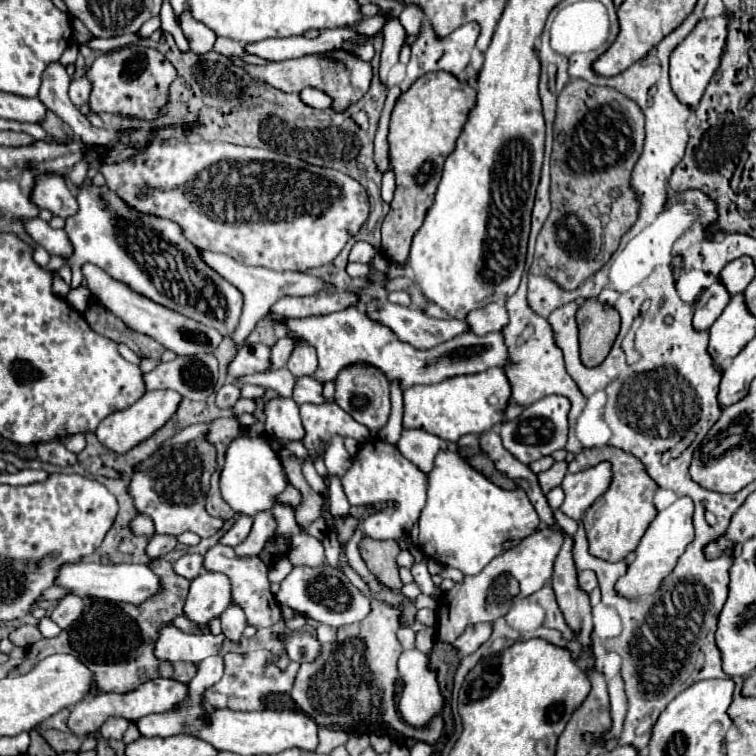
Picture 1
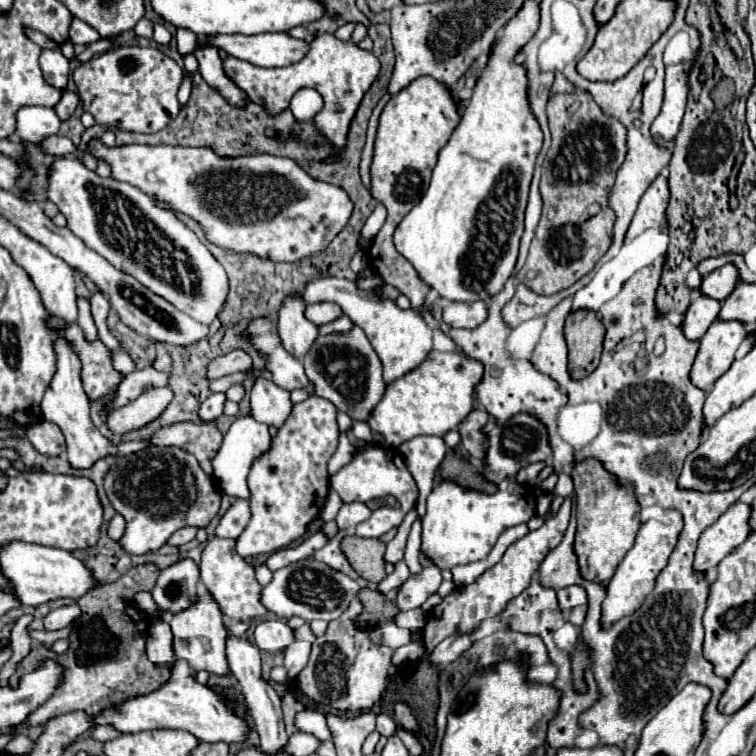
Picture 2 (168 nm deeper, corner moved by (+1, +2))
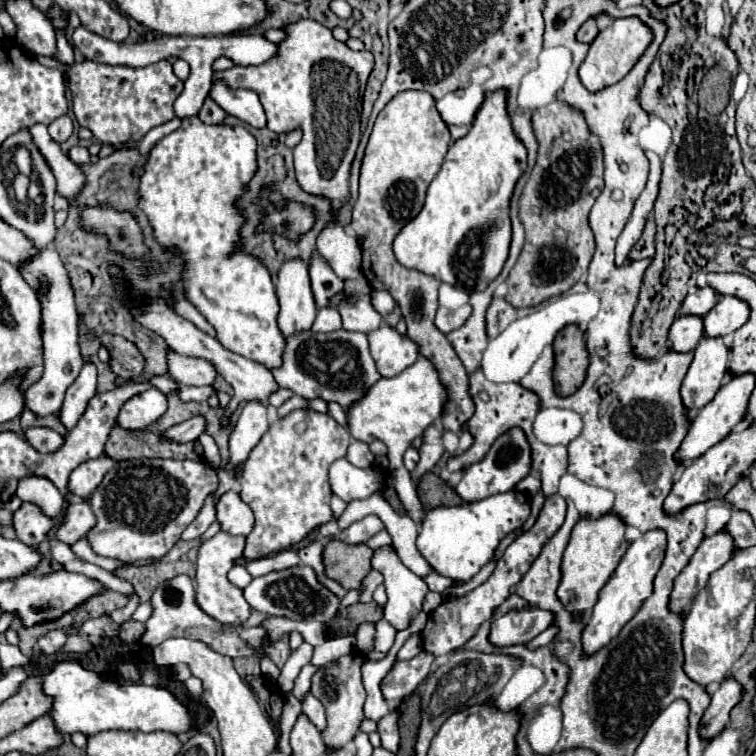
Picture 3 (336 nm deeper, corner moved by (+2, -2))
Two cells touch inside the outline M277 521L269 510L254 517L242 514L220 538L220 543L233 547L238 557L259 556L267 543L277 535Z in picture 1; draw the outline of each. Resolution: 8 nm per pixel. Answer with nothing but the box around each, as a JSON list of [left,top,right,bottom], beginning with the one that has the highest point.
[[233,510,277,557],[220,514,253,547]]

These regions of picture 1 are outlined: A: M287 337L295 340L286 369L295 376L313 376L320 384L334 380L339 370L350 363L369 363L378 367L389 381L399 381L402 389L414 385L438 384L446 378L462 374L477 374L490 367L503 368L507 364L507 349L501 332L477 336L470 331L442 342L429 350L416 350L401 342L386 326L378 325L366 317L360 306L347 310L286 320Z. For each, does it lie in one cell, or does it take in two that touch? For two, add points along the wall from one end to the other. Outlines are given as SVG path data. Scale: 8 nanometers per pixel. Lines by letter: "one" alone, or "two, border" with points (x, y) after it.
A: two, border (288, 331), (298, 333), (315, 350), (318, 363), (313, 375)

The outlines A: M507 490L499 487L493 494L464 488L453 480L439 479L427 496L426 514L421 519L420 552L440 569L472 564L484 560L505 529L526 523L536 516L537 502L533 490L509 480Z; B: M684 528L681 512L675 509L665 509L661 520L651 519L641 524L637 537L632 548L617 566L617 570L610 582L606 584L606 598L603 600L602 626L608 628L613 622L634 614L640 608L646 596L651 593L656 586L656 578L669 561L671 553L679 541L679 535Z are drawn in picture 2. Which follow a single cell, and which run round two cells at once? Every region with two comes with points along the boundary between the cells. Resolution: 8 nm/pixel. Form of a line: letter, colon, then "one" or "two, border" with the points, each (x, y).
A: one
B: one

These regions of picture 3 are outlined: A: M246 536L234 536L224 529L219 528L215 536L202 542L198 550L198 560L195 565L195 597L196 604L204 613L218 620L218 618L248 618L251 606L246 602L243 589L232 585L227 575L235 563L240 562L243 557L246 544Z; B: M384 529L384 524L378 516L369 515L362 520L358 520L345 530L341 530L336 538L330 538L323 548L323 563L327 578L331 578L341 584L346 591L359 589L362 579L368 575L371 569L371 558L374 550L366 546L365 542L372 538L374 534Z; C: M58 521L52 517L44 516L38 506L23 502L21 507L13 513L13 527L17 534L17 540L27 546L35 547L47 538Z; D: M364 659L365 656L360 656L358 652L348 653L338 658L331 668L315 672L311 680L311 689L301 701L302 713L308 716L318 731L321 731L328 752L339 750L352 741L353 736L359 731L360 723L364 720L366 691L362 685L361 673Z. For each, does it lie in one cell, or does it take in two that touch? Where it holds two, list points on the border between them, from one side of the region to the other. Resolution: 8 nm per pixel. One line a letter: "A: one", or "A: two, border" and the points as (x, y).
A: one
B: two, border (335, 538), (350, 544), (364, 543)
C: one
D: two, border (310, 690), (323, 706), (325, 713), (326, 723), (321, 731)

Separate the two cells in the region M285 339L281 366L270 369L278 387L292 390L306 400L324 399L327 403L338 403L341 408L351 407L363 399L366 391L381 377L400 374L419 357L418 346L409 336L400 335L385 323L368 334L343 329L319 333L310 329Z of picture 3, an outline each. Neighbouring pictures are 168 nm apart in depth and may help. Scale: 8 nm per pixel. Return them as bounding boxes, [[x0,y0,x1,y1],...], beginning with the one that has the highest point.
[[367,324,419,378],[270,329,381,408]]

